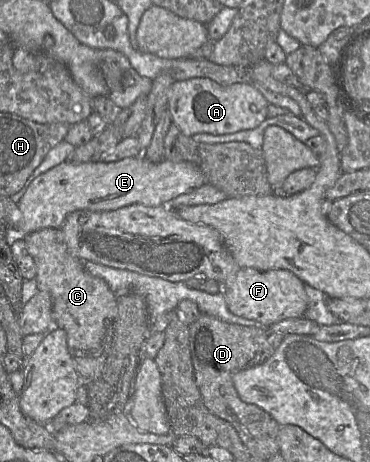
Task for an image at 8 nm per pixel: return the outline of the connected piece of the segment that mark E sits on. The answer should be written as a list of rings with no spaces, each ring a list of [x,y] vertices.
[[[144,155],[117,162],[61,163],[38,176],[18,205],[16,230],[20,235],[53,228],[60,229],[68,214],[76,210],[113,211],[131,204],[170,205],[176,197],[206,184],[201,169],[192,162],[148,161]]]

